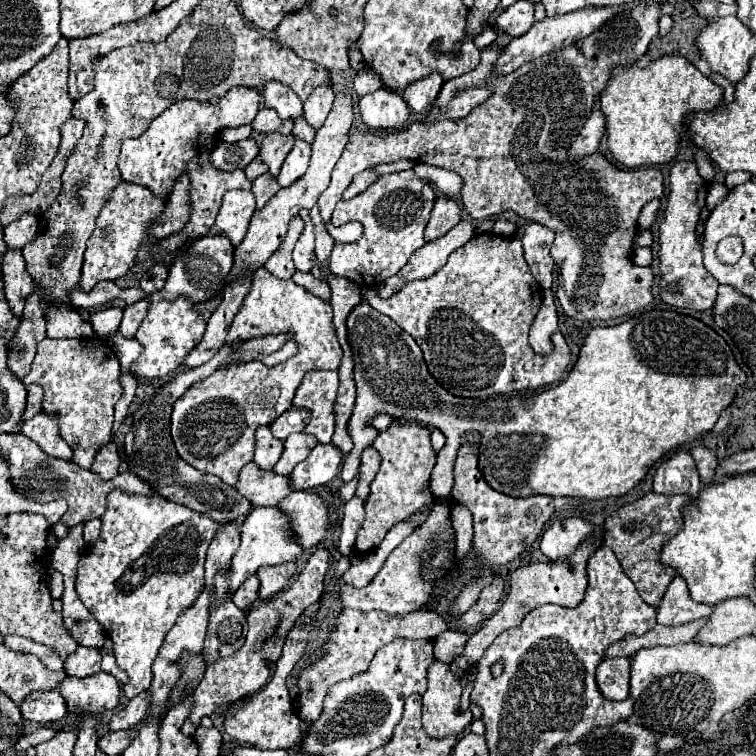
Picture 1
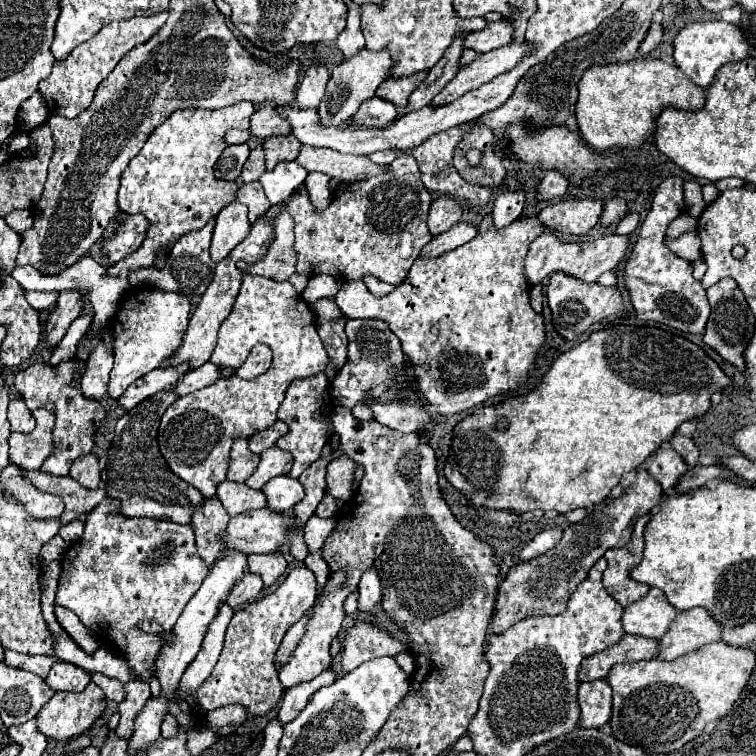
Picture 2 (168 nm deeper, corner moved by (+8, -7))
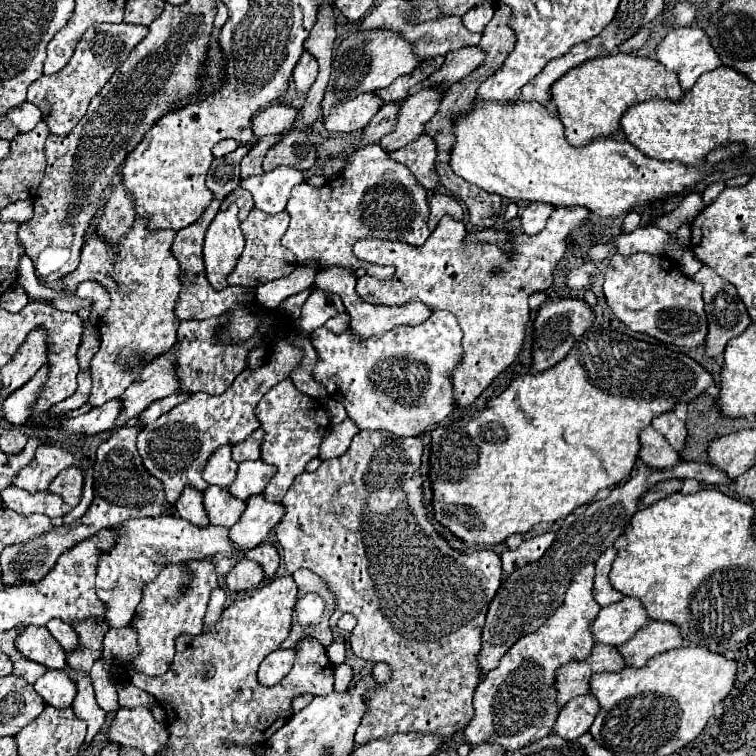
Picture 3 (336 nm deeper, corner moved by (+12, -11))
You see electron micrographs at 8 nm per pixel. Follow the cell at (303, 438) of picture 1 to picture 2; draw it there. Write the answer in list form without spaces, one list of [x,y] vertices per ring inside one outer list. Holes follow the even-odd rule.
[[[272,447],[272,449],[260,453],[258,467],[244,483],[250,489],[262,489],[272,477],[286,475],[288,467],[292,467],[292,455],[288,455],[288,451],[280,451],[278,447]]]

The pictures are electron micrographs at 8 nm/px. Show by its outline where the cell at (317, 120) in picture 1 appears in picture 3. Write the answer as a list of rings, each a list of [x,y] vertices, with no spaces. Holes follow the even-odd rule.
[[[304,51],[302,57],[300,57],[300,61],[298,61],[296,67],[294,67],[294,85],[296,85],[296,93],[304,97],[306,91],[312,87],[316,75],[318,75],[318,63],[316,63],[316,59],[314,59],[308,51]]]

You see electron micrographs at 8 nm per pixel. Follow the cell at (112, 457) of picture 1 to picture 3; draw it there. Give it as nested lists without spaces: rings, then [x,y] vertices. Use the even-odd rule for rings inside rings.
[[[68,467],[60,471],[60,475],[52,481],[52,487],[48,491],[60,495],[64,503],[70,507],[76,507],[82,499],[82,489],[84,489],[84,473],[80,467]]]

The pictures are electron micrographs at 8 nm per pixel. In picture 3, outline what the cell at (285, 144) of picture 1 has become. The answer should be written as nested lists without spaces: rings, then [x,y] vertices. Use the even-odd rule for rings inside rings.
[[[292,129],[266,153],[264,171],[272,171],[274,167],[288,165],[298,171],[306,171],[316,163],[316,145],[310,135],[300,129]]]

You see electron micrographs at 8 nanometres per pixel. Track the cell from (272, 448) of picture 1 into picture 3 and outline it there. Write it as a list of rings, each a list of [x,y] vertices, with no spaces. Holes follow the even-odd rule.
[[[224,445],[216,453],[212,453],[212,457],[208,459],[208,463],[202,471],[202,477],[210,485],[228,489],[236,479],[236,471],[238,471],[238,463],[232,459],[232,447]]]

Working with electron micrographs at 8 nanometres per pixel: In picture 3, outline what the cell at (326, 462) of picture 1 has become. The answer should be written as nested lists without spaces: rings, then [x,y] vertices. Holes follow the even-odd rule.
[[[262,493],[254,495],[246,503],[242,519],[236,525],[232,525],[230,539],[242,549],[252,549],[268,537],[270,529],[282,517],[284,517],[282,503],[272,503],[268,499],[262,499]]]

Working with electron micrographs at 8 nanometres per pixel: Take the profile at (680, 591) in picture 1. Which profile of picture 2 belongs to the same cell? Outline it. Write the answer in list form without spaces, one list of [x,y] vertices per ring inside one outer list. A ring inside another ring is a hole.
[[[650,587],[650,591],[642,599],[624,607],[622,627],[630,635],[660,639],[676,613],[678,611],[674,611],[664,599],[664,593],[656,587]]]

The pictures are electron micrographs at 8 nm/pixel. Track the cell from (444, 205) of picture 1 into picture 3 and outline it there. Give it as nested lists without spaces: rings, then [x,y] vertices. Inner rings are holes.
[[[436,193],[430,197],[430,219],[428,219],[428,227],[430,231],[436,229],[438,221],[444,217],[444,215],[450,215],[452,219],[462,219],[462,205],[450,197],[450,195],[444,195],[444,193]]]

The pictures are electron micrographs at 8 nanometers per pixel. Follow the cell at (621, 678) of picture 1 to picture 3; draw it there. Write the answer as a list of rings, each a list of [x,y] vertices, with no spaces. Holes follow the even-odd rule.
[[[592,693],[570,699],[564,705],[564,709],[554,725],[554,733],[558,733],[564,739],[572,739],[572,741],[578,739],[592,725],[592,719],[596,719],[598,709],[600,709],[600,703],[596,703],[596,699],[592,699]]]

